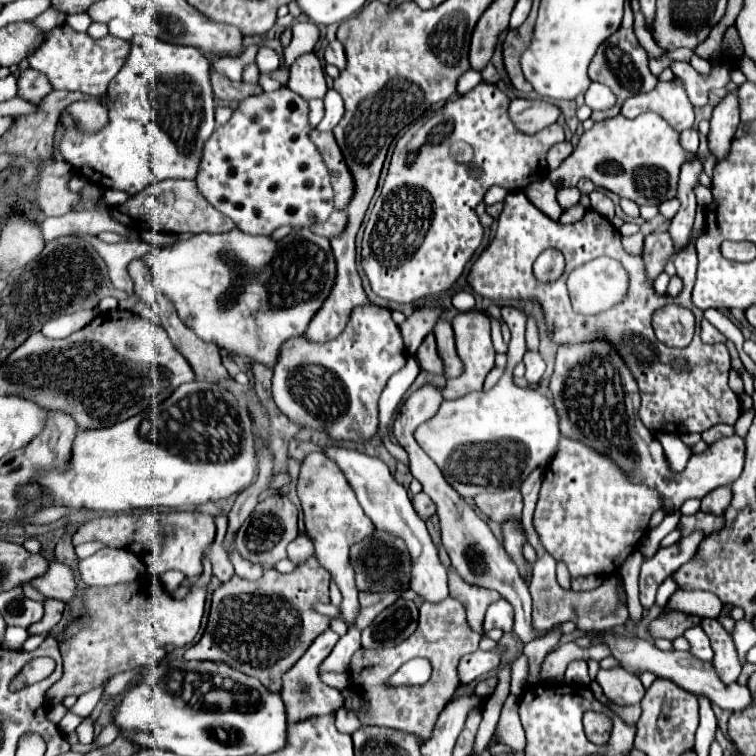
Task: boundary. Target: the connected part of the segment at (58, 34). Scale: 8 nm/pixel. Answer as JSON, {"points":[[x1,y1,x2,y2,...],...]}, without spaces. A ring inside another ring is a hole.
{"points":[[59,25,43,35,43,41,27,57,29,67,47,75,55,89,81,91,85,95,103,95,111,79,123,69,131,51,131,43,113,35,103,39,93,39,87,33,79,33,69,25]]}

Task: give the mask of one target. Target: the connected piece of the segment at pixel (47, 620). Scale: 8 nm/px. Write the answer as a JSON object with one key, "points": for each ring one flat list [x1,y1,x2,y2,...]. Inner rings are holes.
{"points":[[47,597,47,599,45,599,45,617,43,617,43,621,31,625,29,633,31,633,31,635,37,635,37,633,51,631,51,629,61,621,63,609,65,609,65,603,63,603,63,601,57,601,57,599]]}

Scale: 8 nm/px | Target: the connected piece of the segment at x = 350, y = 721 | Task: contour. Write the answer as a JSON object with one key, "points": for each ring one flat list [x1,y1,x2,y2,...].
{"points":[[341,709,337,715,337,729,343,731,343,733,353,733,355,729,359,729,359,721,355,721,355,715,347,709]]}

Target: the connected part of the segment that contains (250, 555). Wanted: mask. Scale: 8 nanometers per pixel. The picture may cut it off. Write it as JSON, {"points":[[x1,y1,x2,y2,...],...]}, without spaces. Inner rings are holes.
{"points":[[267,497,261,501,251,517,239,527,235,535,235,551,257,565,263,567,275,567,281,559,287,559,287,545,297,537,297,507,287,497]]}

